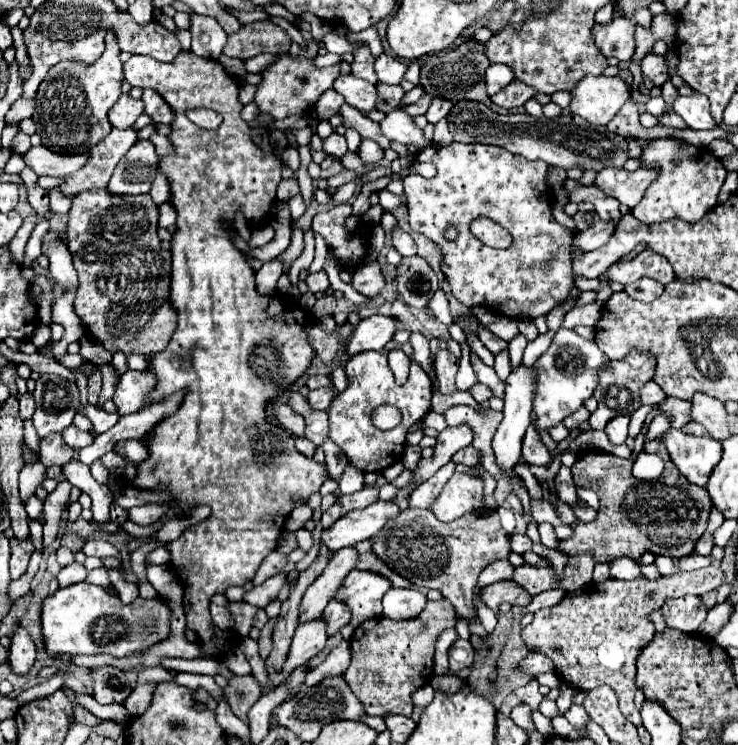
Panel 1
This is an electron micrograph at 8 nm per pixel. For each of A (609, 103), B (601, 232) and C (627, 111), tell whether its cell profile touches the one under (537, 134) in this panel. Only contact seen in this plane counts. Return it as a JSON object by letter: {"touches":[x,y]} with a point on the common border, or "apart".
{"A":{"touches":[587,120]},"B":"apart","C":{"touches":[614,132]}}

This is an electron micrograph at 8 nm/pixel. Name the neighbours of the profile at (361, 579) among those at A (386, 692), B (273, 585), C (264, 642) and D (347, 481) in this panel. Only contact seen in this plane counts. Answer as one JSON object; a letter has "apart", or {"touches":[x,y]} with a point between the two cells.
{"A":{"touches":[367,620]},"B":"apart","C":"apart","D":"apart"}

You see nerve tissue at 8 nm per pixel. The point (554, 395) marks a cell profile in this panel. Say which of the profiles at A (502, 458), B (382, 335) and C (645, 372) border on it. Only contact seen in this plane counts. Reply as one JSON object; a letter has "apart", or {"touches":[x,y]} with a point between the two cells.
{"A":{"touches":[533,386]},"B":"apart","C":{"touches":[597,376]}}

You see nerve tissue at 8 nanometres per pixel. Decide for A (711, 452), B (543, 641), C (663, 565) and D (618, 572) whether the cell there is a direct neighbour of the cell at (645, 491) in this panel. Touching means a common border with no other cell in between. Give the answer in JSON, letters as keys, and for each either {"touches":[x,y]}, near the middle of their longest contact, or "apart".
{"A":{"touches":[677,468]},"B":{"touches":[579,588]},"C":{"touches":[666,556]},"D":{"touches":[623,557]}}

